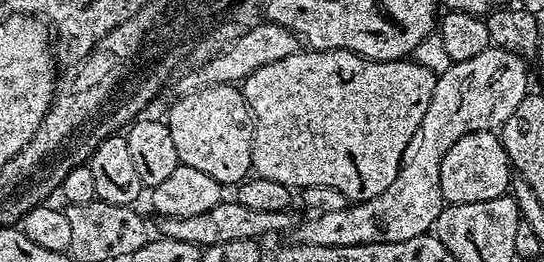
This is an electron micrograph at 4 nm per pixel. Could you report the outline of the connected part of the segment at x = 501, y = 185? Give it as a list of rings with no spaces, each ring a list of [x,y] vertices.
[[[496,132],[463,135],[463,139],[443,155],[439,187],[443,187],[443,199],[450,205],[483,203],[483,199],[506,196],[511,189],[511,166],[500,136]]]

